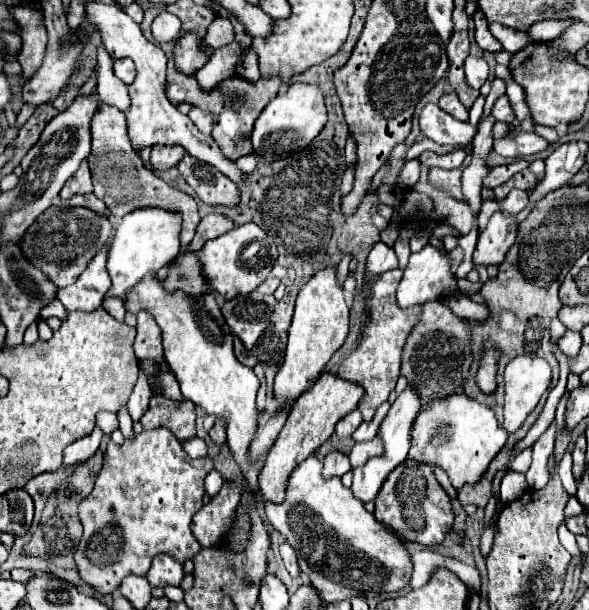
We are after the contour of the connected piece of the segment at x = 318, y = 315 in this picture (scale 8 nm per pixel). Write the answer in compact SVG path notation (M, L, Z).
M329 265L317 271L297 295L295 315L289 327L285 361L279 373L275 375L275 397L279 405L295 401L307 389L309 381L319 377L331 355L343 345L347 329L349 329L349 305L345 301L343 285L339 285L337 281L337 267Z

